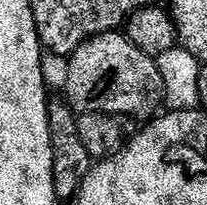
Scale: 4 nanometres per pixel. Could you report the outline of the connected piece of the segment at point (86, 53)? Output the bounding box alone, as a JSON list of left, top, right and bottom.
[65,33,164,120]

